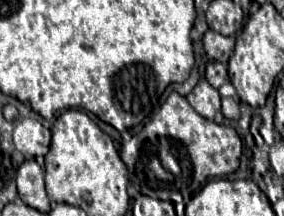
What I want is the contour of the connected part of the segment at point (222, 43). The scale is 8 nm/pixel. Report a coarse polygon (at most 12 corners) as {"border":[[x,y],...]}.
{"border":[[215,31],[203,35],[203,49],[215,61],[227,63],[235,41]]}

